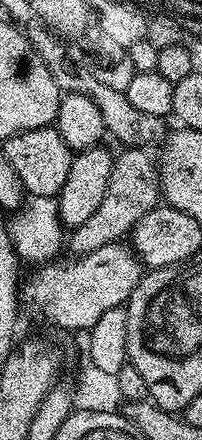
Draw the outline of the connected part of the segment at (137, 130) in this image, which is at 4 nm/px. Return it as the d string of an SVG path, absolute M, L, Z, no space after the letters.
M41 22L34 23L29 25L31 28L28 28L28 39L36 55L42 59L42 64L48 66L58 89L63 93L75 92L76 94L92 97L96 106L100 106L100 118L104 118L104 126L111 137L114 135L122 143L122 146L149 149L150 144L155 143L154 145L157 145L167 135L167 121L163 117L156 114L144 114L144 110L136 110L136 106L132 106L132 102L128 102L125 92L112 89L112 87L106 85L101 81L100 75L77 68L70 61L65 46L57 40L59 37L45 24Z

